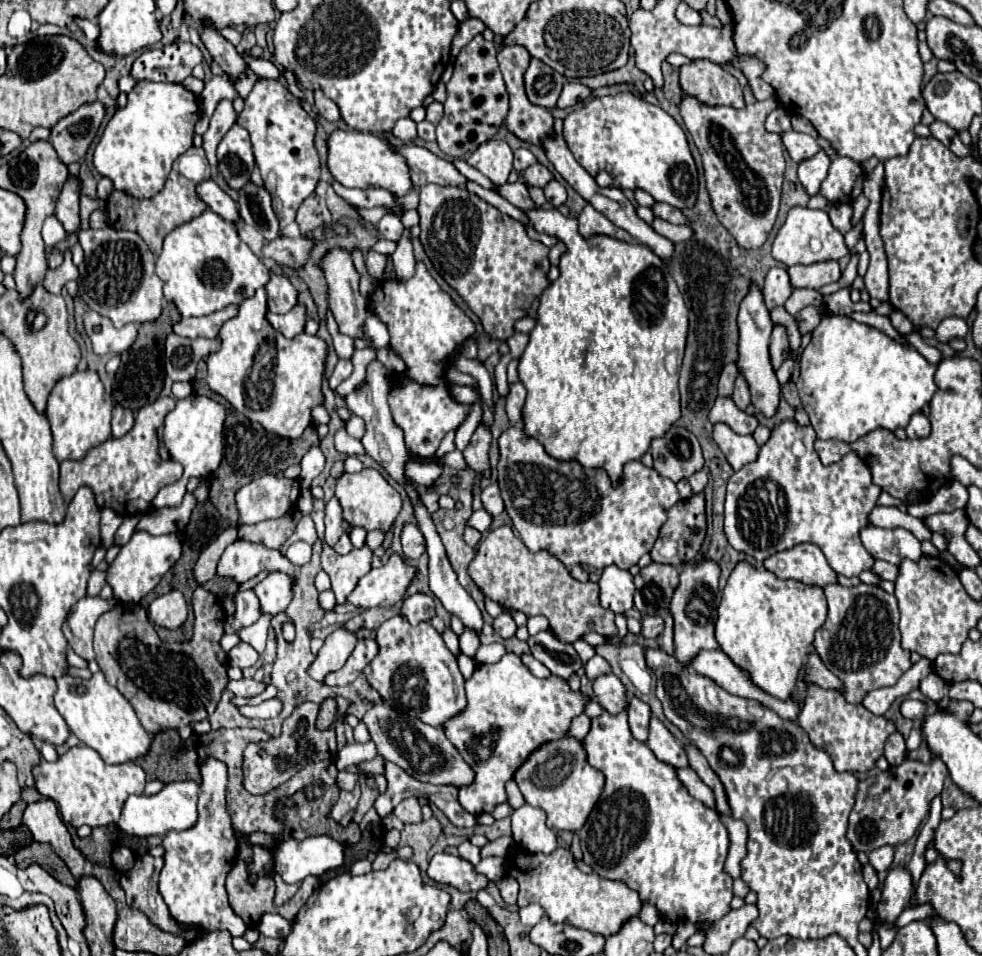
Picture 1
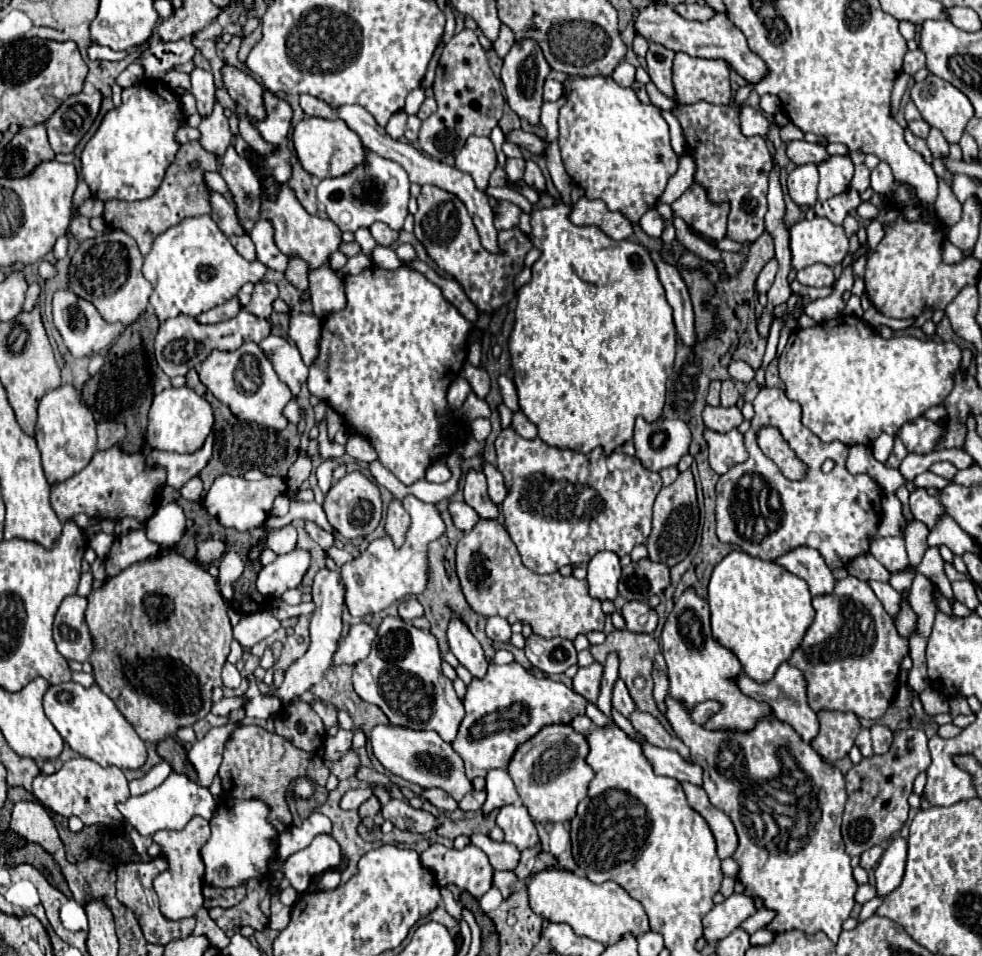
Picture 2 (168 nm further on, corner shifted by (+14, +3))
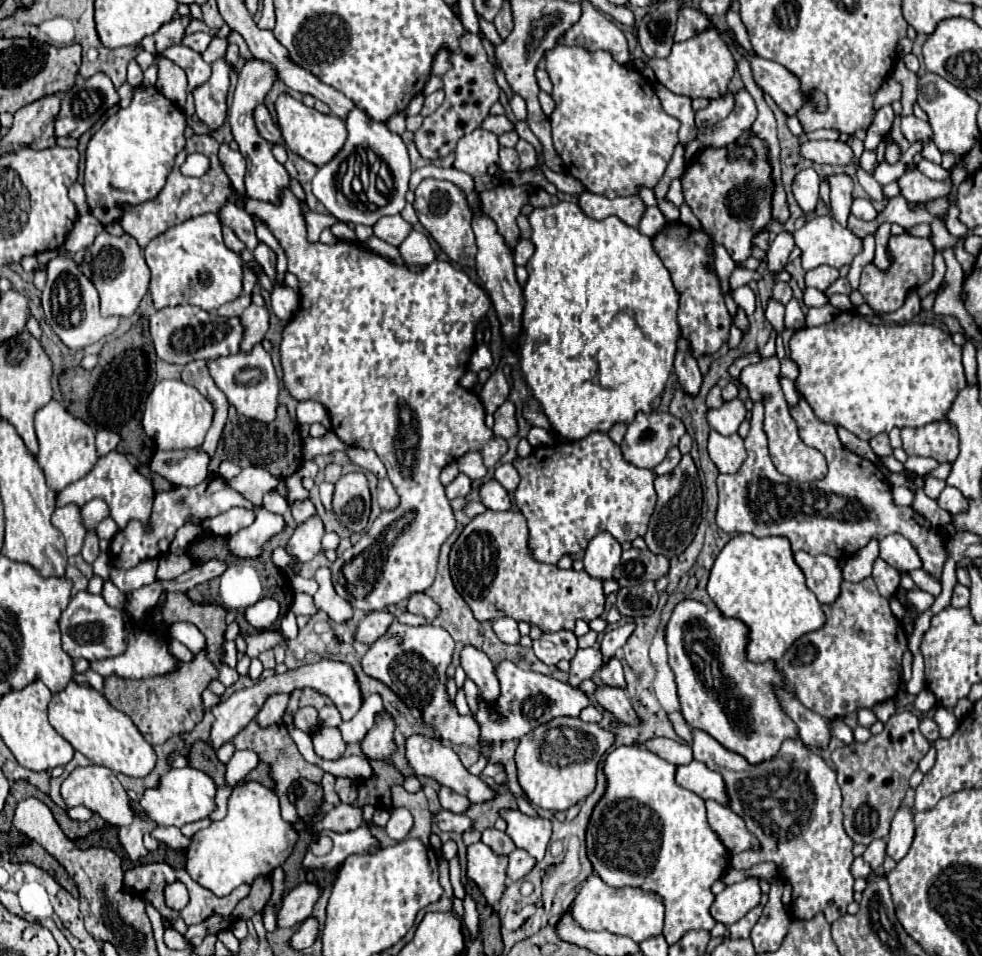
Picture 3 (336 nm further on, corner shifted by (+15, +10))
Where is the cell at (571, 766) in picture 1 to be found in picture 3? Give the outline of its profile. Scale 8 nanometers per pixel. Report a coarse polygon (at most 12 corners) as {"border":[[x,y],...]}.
{"border":[[581,718],[525,734],[515,762],[531,804],[567,810],[597,786],[615,734]]}

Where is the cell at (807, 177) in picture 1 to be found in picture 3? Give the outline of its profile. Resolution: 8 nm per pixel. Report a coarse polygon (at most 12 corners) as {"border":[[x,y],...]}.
{"border":[[813,168],[795,176],[793,196],[809,214],[819,202],[819,176]]}

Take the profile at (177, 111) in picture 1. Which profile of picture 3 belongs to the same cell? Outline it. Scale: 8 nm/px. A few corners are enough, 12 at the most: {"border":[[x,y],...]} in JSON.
{"border":[[157,88],[93,134],[89,212],[117,222],[153,200],[185,148],[185,114]]}

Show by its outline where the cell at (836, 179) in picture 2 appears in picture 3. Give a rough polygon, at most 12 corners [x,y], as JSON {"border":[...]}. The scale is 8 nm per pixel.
{"border":[[847,174],[829,176],[831,212],[847,226],[853,202],[853,180]]}

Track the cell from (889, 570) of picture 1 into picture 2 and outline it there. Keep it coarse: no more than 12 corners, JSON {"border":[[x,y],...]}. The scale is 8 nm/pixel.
{"border":[[928,547],[922,561],[906,571],[926,575],[954,603],[950,581],[944,577],[936,547]]}

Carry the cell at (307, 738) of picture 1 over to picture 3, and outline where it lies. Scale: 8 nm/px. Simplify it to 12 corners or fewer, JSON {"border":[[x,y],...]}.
{"border":[[299,708],[295,724],[307,734],[319,728],[317,710]]}

